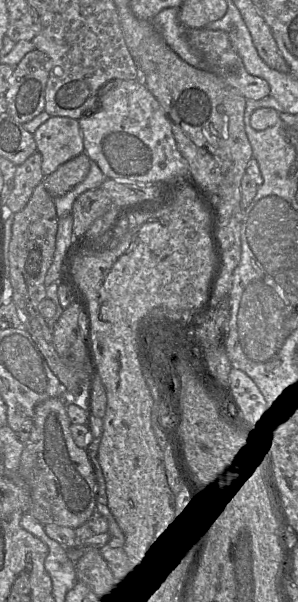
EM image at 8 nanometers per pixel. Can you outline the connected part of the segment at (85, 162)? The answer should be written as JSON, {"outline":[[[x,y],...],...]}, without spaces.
{"outline":[[[85,152],[60,165],[43,178],[43,185],[52,198],[62,196],[81,183],[90,170],[90,158]]]}

